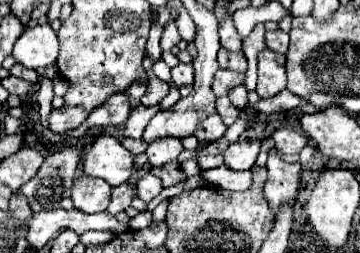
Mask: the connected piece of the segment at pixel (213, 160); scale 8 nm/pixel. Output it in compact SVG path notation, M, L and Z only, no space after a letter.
M218 153L218 155L200 155L198 163L200 163L202 171L212 169L212 167L220 167L220 165L224 165L224 153Z

